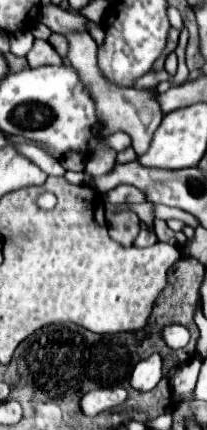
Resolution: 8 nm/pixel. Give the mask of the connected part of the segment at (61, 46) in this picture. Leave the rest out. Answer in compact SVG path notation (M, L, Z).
M52 33L49 42L62 58L66 58L68 53L68 42L64 35Z

